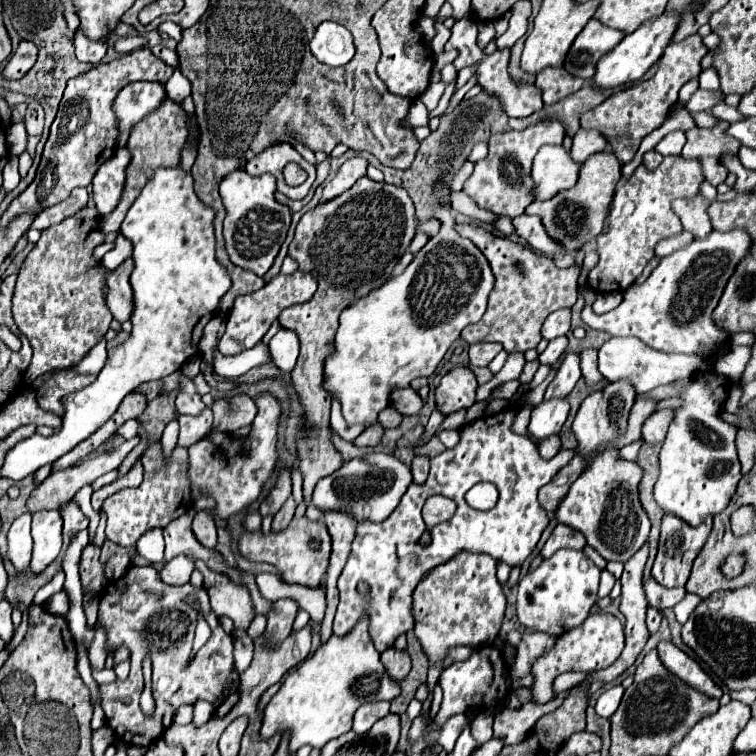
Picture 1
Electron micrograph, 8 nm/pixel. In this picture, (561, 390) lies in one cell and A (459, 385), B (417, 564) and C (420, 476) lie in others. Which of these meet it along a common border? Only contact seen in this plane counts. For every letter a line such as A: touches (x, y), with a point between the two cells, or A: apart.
A: apart
B: touches (549, 383)
C: apart

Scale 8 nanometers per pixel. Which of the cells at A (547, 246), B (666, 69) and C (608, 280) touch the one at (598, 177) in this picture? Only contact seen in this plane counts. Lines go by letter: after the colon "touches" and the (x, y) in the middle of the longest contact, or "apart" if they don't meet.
A: touches (545, 230)
B: touches (615, 155)
C: touches (613, 197)

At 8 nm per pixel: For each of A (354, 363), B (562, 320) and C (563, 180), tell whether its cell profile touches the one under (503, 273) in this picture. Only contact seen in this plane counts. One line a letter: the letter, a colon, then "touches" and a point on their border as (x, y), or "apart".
A: touches (491, 272)
B: touches (548, 315)
C: apart

